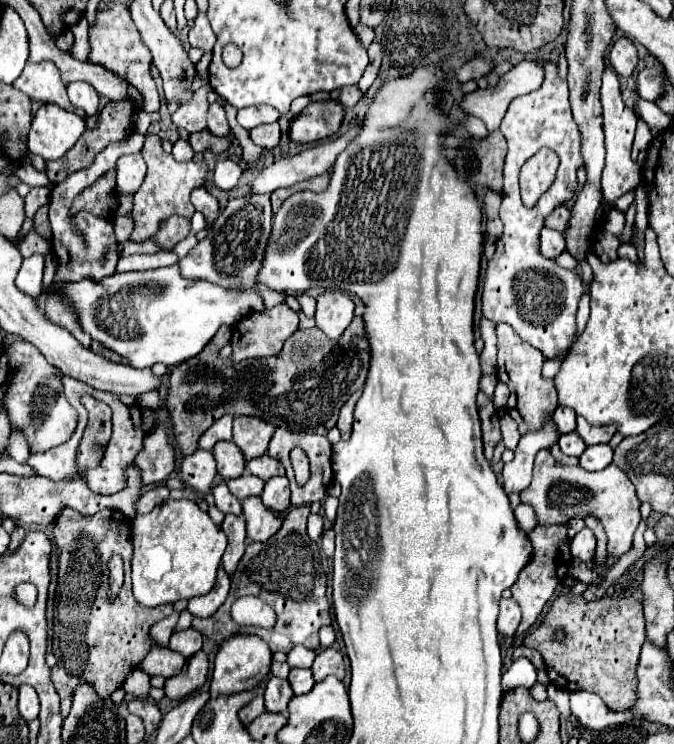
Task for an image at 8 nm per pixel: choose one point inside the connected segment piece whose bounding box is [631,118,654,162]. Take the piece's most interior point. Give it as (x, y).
(643, 137)

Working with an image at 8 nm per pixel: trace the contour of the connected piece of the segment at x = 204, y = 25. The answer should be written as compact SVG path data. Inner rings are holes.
M199 14L195 18L195 24L193 28L189 30L189 44L193 48L199 48L203 52L211 52L213 50L213 44L215 44L215 34L213 30L209 30L209 20L205 14Z

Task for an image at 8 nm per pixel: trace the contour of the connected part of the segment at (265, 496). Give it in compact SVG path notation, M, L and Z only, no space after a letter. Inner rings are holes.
M277 476L277 478L267 480L265 482L265 490L261 494L261 500L263 500L263 504L269 510L285 512L291 506L291 502L289 502L289 480L287 480L287 476Z

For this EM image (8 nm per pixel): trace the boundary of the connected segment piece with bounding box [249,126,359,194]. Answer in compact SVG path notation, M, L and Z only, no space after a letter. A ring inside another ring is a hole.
M359 126L351 128L345 136L337 138L335 142L325 142L317 148L307 148L301 154L281 158L271 166L263 168L255 180L249 184L251 194L271 194L277 188L289 188L303 180L315 178L331 170L337 154L355 138Z

